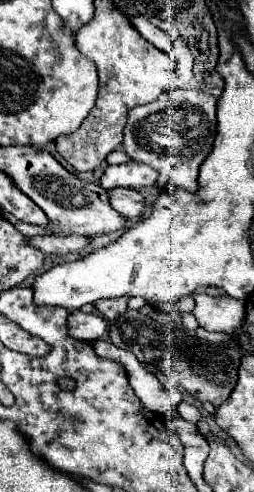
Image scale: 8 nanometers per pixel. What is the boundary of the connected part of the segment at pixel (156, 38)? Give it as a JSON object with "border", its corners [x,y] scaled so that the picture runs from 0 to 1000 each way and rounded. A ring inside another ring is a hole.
{"border":[[[516,33],[508,45],[516,45],[524,57],[531,57],[579,85],[594,85],[602,93],[618,93],[618,98],[634,98],[634,102],[650,102],[650,106],[673,102],[681,77],[673,77],[665,69],[650,69],[634,57],[602,53],[579,37],[563,37],[563,33]]]}

